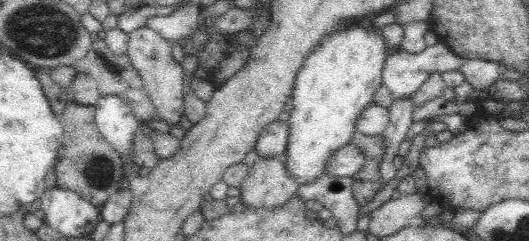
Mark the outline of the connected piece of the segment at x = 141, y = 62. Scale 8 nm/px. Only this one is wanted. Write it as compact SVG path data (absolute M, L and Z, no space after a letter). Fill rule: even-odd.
M148 26L134 30L128 36L128 58L132 62L132 68L138 72L138 76L144 80L144 88L150 94L160 118L168 122L170 126L178 124L184 116L184 94L182 94L182 80L184 74L188 74L188 66L178 66L172 56L172 42L158 36Z

